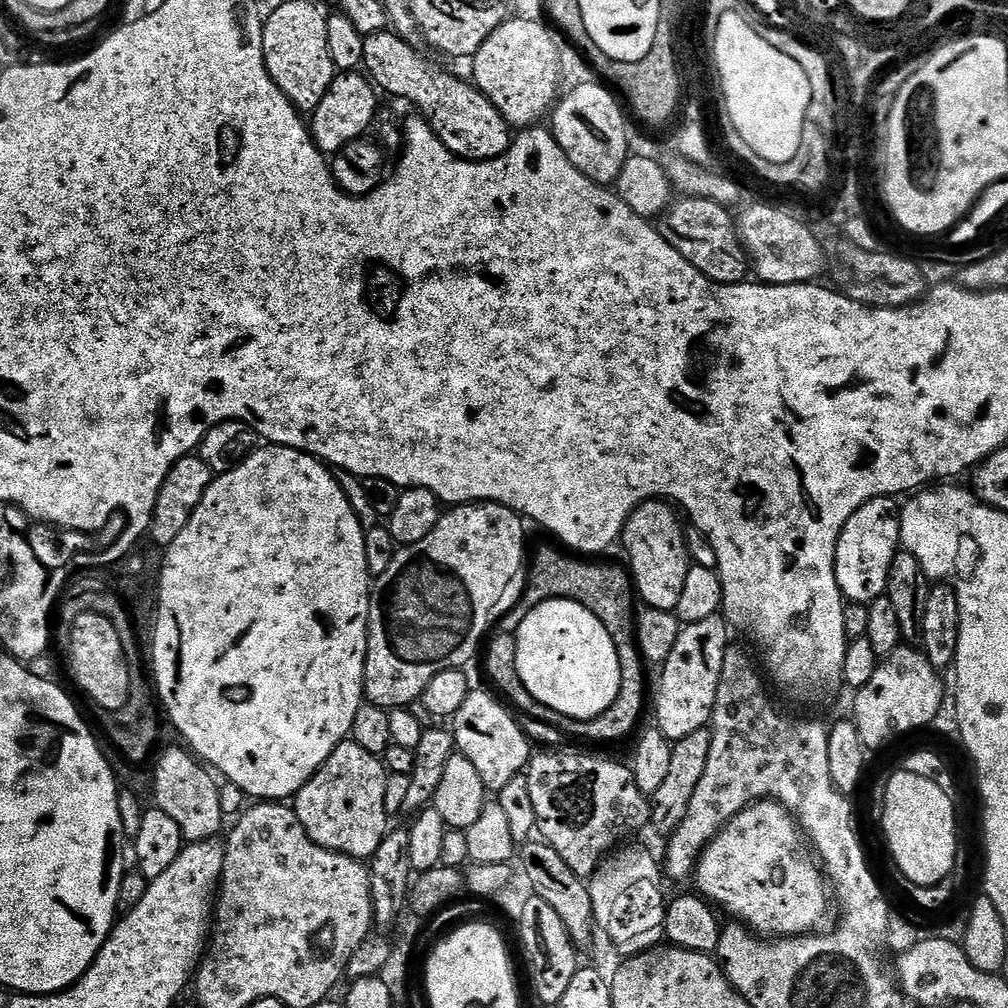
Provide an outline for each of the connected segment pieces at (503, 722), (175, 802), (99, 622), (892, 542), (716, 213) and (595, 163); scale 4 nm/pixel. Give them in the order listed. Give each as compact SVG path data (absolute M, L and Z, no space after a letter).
M469 691L466 702L462 702L462 710L451 717L450 731L456 737L456 751L470 758L489 793L498 794L502 786L527 769L534 748L528 745L523 730L516 725L513 713L491 691L488 692Z
M180 748L159 753L161 756L156 764L155 807L161 808L163 812L170 814L170 818L174 818L174 822L178 822L178 830L182 830L185 841L219 837L220 827L224 824L224 804L220 801L217 777L191 751Z
M82 612L75 617L68 636L68 664L76 684L105 713L117 712L130 698L130 668L122 650L118 630L97 612Z
M883 496L866 502L846 522L836 543L836 581L845 601L871 604L888 591L890 562L894 562L900 543L898 504L893 497Z
M685 196L673 199L672 203L660 213L658 227L662 238L694 266L708 280L716 284L743 284L750 276L750 261L743 244L740 243L740 233L736 231L736 220L729 209L723 204Z
M603 83L600 84L580 84L573 92L565 91L551 113L550 131L570 164L596 184L612 186L629 158L626 142L629 121L624 117L621 101Z

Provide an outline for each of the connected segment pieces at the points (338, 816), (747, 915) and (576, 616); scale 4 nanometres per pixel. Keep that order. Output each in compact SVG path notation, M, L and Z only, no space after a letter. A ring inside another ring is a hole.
M350 738L343 740L330 754L330 758L326 758L324 765L308 779L306 786L302 786L302 790L296 793L294 807L298 822L302 822L306 834L310 834L318 846L352 856L355 860L371 861L378 846L382 846L382 838L390 831L390 817L386 810L386 782L389 775L381 757L370 754L370 750L362 750L362 746Z
M761 800L750 805L749 808L742 809L741 812L705 846L704 853L700 855L700 860L696 864L694 884L700 887L697 888L699 895L703 896L705 900L715 905L717 909L725 908L725 910L732 915L731 919L733 921L747 926L751 931L764 938L787 938L789 936L802 936L815 933L817 929L819 929L816 927L824 920L824 911L828 908L828 896L830 900L829 881L826 879L821 865L814 855L813 849L806 843L796 817L793 816L787 808L782 807L774 800Z
M547 600L515 632L518 674L538 702L558 710L568 720L598 718L620 693L620 663L614 638L586 606L573 600Z

